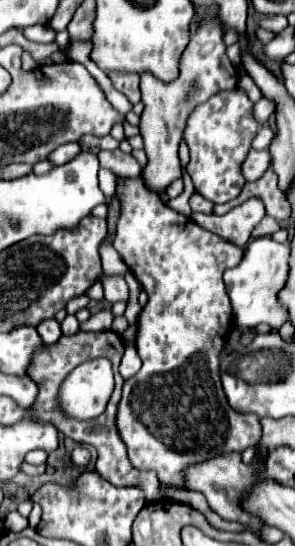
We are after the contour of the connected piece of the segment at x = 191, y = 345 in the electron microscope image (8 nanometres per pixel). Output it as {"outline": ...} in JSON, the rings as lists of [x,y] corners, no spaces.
{"outline":[[[117,176],[115,196],[121,204],[121,218],[117,222],[117,236],[113,246],[121,254],[129,272],[135,274],[135,278],[149,294],[149,302],[137,320],[139,330],[135,342],[143,366],[123,384],[123,396],[117,406],[115,424],[121,440],[127,446],[127,456],[133,468],[153,470],[157,472],[157,478],[163,486],[185,490],[187,468],[221,454],[241,454],[245,448],[257,446],[261,438],[259,418],[255,414],[237,414],[237,410],[225,402],[219,374],[221,352],[233,326],[233,306],[225,292],[223,272],[241,262],[243,250],[199,228],[187,216],[171,210],[157,194],[153,194],[153,190],[145,188],[141,176]]]}

